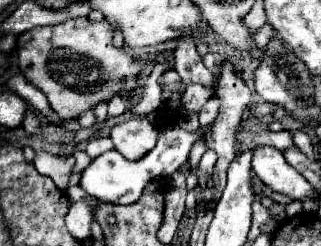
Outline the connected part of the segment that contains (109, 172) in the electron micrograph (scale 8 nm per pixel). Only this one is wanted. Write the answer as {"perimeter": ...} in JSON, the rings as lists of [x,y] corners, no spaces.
{"perimeter":[[[172,125],[172,127],[164,127],[158,135],[158,143],[156,147],[146,153],[140,161],[128,161],[124,159],[118,151],[108,151],[96,159],[90,161],[90,165],[82,171],[82,177],[80,177],[80,187],[94,199],[98,201],[108,201],[108,203],[120,203],[120,205],[128,205],[128,203],[134,203],[140,195],[142,195],[142,189],[148,181],[152,179],[162,179],[162,177],[168,177],[172,175],[174,171],[178,171],[178,167],[182,163],[186,163],[188,159],[188,153],[192,149],[192,145],[196,141],[202,141],[210,131],[212,131],[212,125],[206,125],[204,129],[198,129],[198,131],[184,131],[180,129],[178,125]]]}

